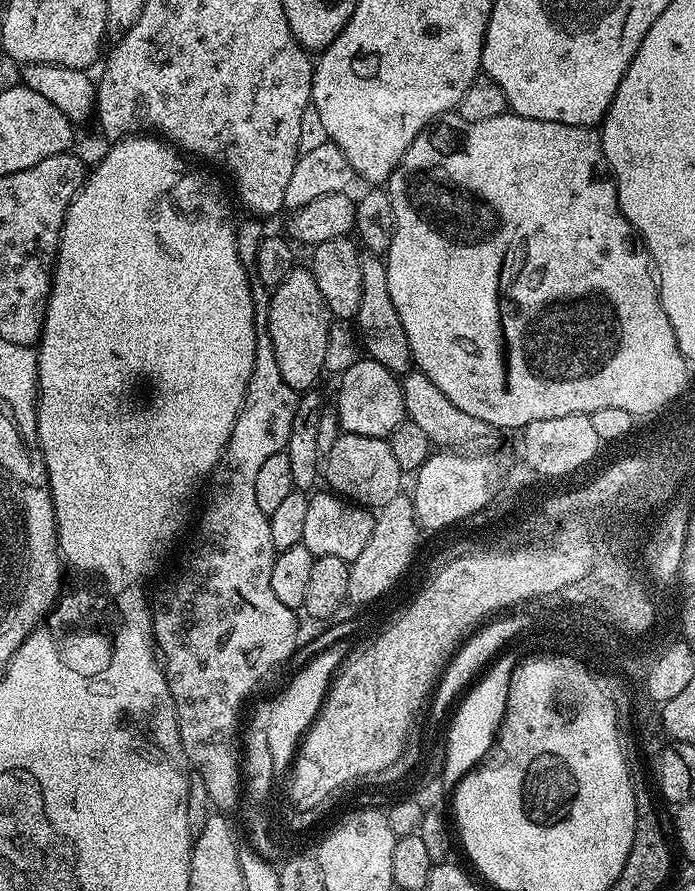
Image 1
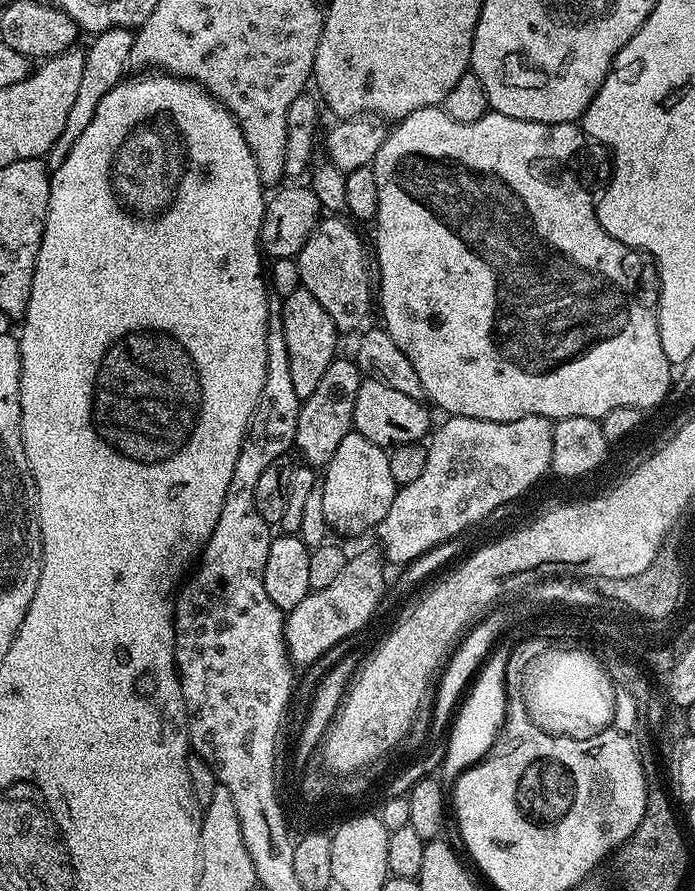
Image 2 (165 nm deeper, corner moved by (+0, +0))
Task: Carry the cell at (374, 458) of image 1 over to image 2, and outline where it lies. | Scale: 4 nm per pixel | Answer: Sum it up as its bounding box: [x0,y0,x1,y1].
[320,430,398,536]

